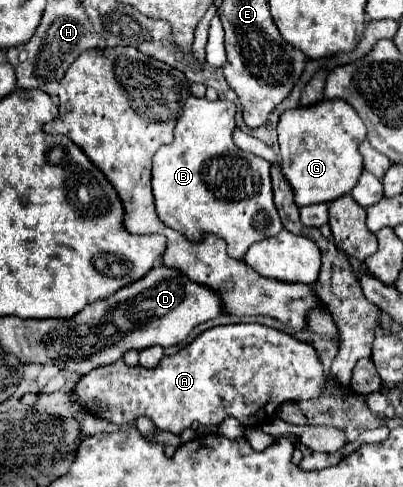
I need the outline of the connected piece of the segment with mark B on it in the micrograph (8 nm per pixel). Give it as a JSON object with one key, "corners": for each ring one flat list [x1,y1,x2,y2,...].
{"corners":[[190,95,176,123,174,141,154,155,152,189,156,213,164,225,194,243,204,235,216,235,228,243,232,259,242,259,254,241,278,235,282,221,272,199,270,163,234,145,234,115,234,103]]}

